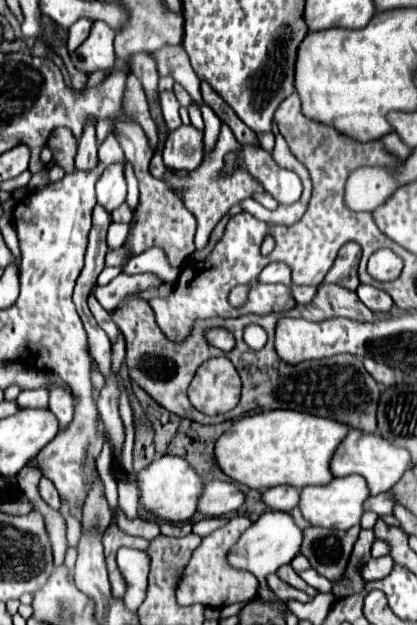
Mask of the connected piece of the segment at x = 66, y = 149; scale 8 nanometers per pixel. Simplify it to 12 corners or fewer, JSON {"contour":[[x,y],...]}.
{"contour":[[69,128],[53,130],[45,146],[53,162],[73,172],[77,140]]}

